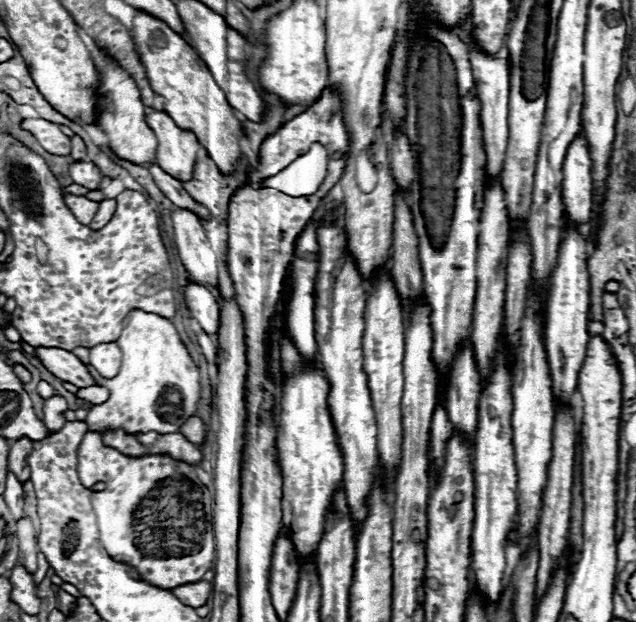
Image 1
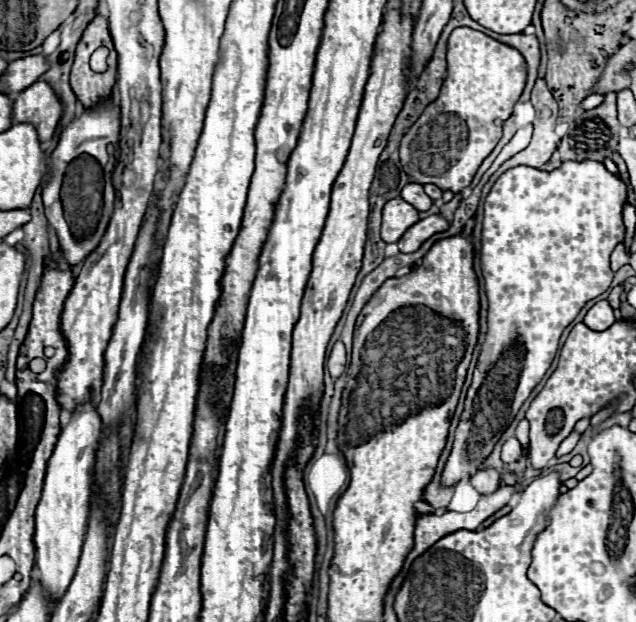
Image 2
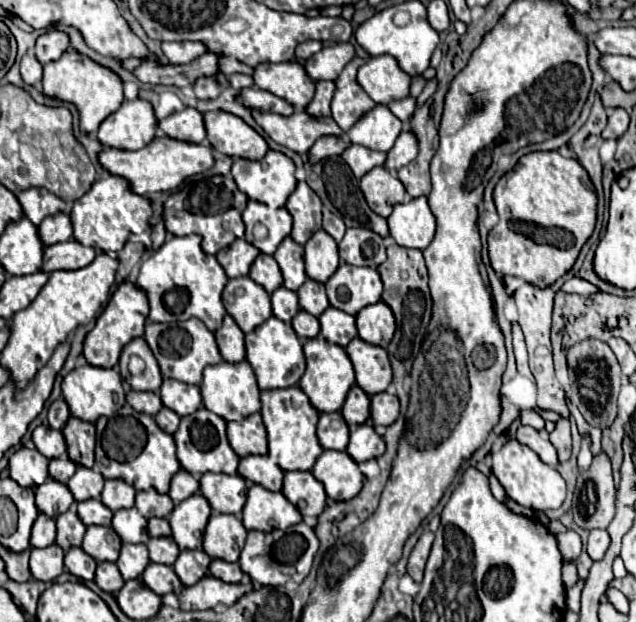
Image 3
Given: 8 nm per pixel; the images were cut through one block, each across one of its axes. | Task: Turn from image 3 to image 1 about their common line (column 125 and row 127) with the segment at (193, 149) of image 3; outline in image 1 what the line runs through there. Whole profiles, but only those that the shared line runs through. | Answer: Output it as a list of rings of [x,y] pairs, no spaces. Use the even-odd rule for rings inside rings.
[[[148,112],[146,124],[152,128],[158,140],[156,164],[180,182],[192,180],[200,148],[196,136],[192,132],[180,130],[166,112]]]

